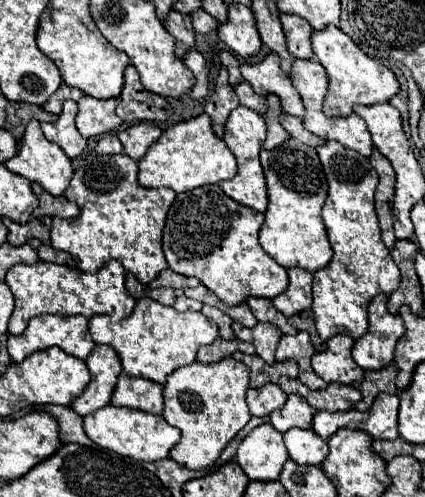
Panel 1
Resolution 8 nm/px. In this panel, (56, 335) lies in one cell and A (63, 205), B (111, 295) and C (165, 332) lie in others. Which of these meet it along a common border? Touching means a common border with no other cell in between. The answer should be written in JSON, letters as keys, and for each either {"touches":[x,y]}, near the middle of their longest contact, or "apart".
{"A":"apart","B":{"touches":[50,314]},"C":{"touches":[90,333]}}

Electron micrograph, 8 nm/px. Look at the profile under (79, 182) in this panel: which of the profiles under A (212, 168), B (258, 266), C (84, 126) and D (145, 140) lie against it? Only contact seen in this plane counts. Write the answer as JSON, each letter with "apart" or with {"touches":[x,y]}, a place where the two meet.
{"A":{"touches":[151,187]},"B":{"touches":[162,232]},"C":"apart","D":{"touches":[130,157]}}

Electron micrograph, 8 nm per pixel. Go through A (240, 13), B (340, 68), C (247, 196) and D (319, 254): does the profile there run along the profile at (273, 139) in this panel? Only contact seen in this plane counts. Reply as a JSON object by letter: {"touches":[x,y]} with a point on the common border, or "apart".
{"A":"apart","B":"apart","C":{"touches":[266,131]},"D":{"touches":[277,146]}}

